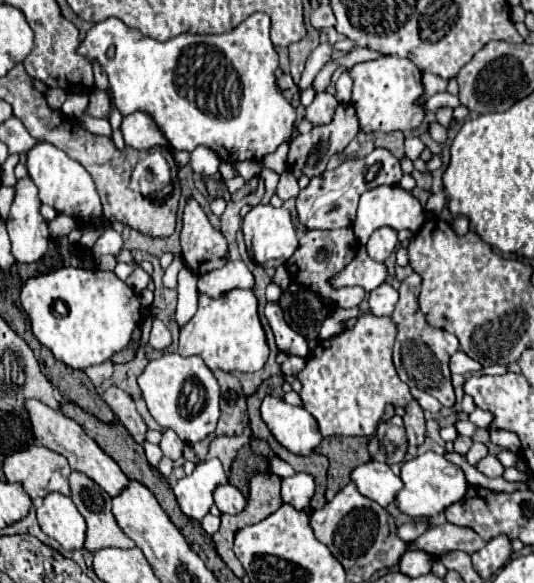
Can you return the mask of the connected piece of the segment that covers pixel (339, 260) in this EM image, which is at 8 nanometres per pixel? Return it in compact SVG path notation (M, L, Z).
M353 228L307 230L299 240L297 252L287 260L287 272L289 272L291 280L299 282L301 286L305 286L305 288L309 288L309 290L313 290L317 294L321 294L323 298L333 300L337 306L355 308L365 298L363 288L353 288L353 292L331 292L331 286L329 286L329 278L333 274L337 274L339 270L343 270L345 264L349 264L349 260L353 260L355 254L357 254L357 250L355 250Z

